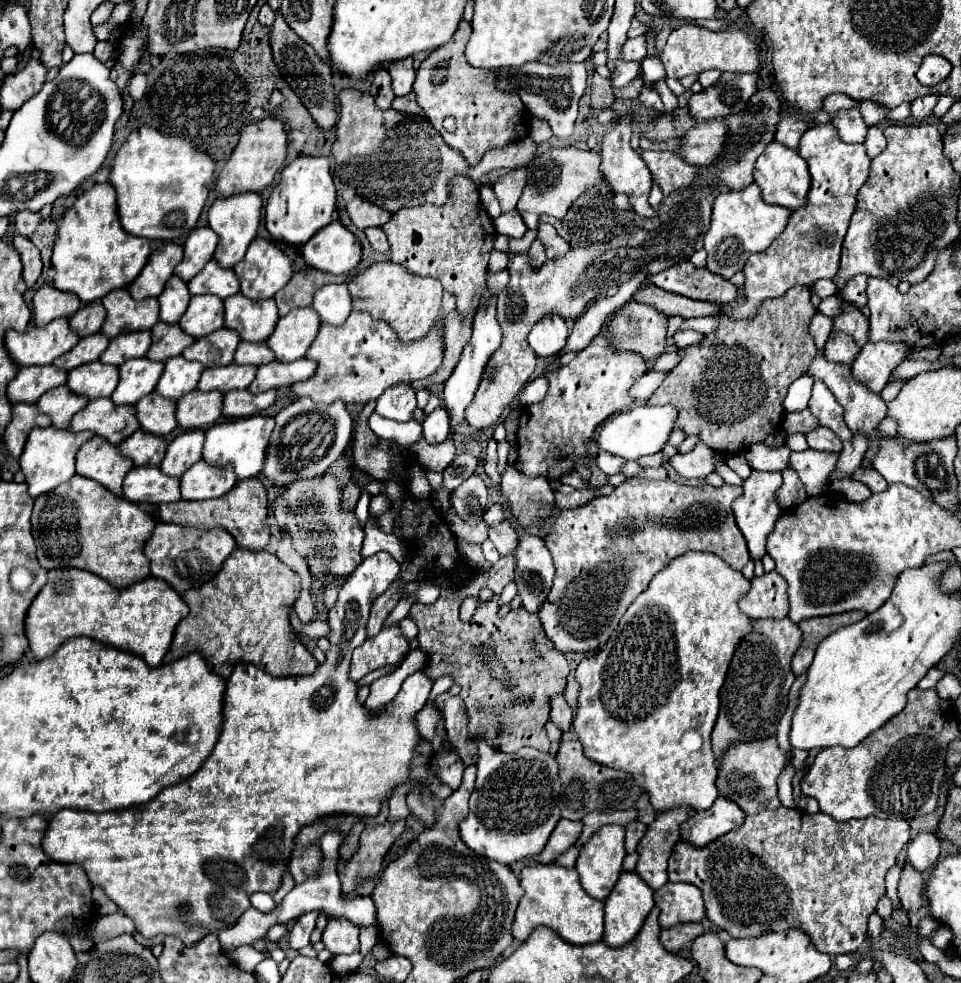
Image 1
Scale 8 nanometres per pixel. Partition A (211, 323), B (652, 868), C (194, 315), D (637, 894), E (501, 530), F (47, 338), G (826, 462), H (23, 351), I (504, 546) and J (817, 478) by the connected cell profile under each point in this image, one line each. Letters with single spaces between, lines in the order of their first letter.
A C
B
D
E I
F H
G J

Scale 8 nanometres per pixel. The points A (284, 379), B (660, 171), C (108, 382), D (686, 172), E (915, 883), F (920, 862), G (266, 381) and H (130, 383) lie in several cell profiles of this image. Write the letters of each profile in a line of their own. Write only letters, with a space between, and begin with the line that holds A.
A G
B D
C
E
F
H

